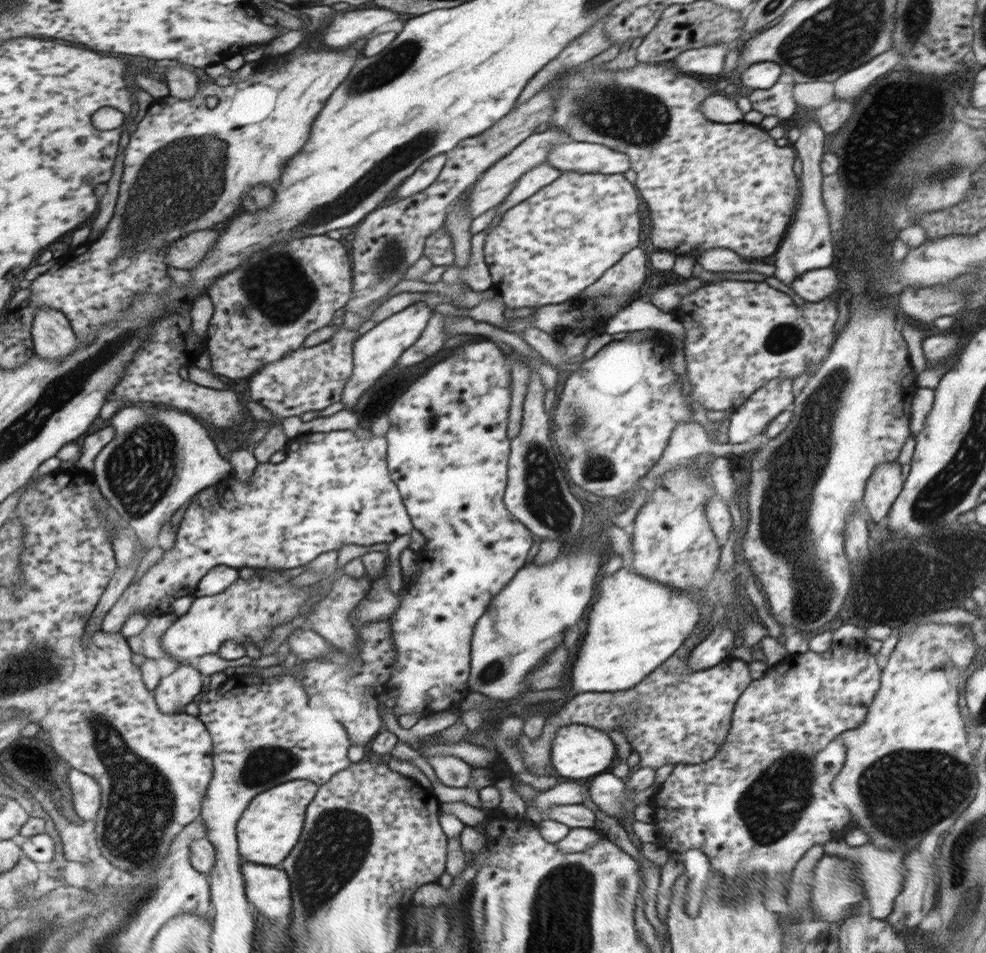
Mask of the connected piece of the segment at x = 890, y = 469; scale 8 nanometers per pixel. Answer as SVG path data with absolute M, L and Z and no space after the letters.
M898 462L882 463L872 471L863 498L865 516L880 522L890 512L894 501L902 492L904 478Z

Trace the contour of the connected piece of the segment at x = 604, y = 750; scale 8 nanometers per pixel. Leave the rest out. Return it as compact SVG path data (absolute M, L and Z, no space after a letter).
M570 724L560 727L556 738L552 741L552 764L558 770L560 776L572 778L574 781L589 780L600 773L606 772L612 758L617 754L614 742L608 738L608 734L594 730L590 726L582 724Z

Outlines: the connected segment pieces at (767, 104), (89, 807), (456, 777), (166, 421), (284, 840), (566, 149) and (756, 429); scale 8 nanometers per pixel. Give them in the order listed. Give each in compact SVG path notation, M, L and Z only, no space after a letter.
M777 81L768 90L754 90L750 94L752 108L764 116L777 116L779 119L796 115L799 106L794 100L793 84Z
M72 768L65 779L72 788L74 808L84 822L96 821L98 810L102 808L102 790L99 783L78 768Z
M449 755L429 757L438 780L452 788L464 788L472 778L472 767L464 760Z
M132 406L116 411L111 419L115 430L114 442L110 442L98 457L94 459L93 470L88 475L96 480L104 498L116 515L129 527L139 542L148 549L157 545L158 534L162 526L170 521L172 515L182 506L187 505L203 489L217 485L234 475L234 467L229 461L220 458L214 442L210 440L206 428L192 416L176 410L166 410L158 406Z
M284 782L260 794L260 798L252 802L252 810L244 814L244 822L240 822L239 853L244 854L244 860L262 866L280 866L300 839L306 808L316 792L318 786L312 782Z
M570 141L557 144L547 154L547 163L559 171L572 170L580 174L622 174L631 168L626 154L603 144Z
M775 378L767 382L748 401L730 412L730 430L727 434L730 443L740 444L750 436L764 433L770 421L784 412L794 400L792 380Z

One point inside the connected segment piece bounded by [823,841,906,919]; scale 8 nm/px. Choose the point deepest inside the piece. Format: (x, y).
(882, 872)

